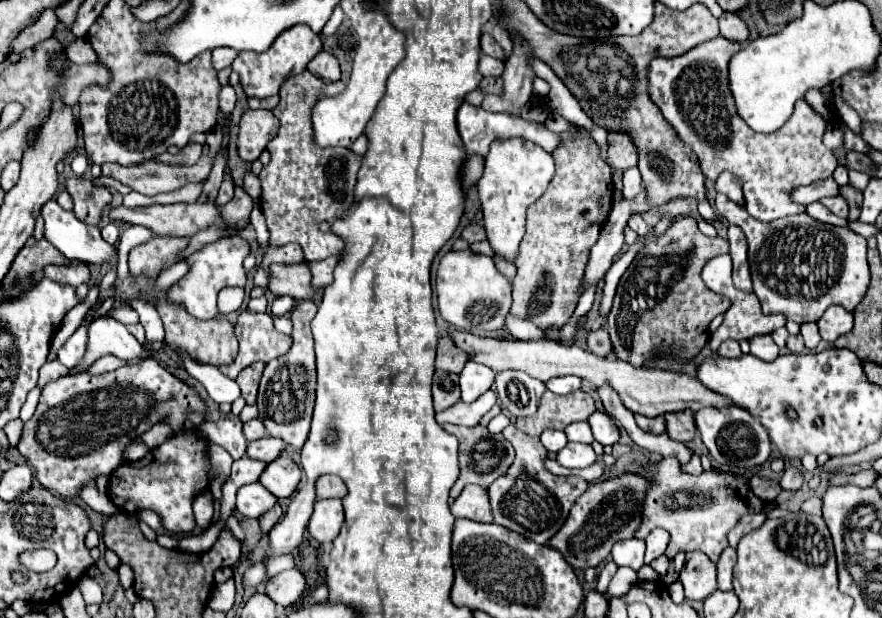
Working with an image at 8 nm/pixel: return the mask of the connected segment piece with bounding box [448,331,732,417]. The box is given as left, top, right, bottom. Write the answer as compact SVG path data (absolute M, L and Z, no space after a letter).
M452 331L448 335L456 341L456 345L460 345L460 349L472 351L474 361L488 365L496 373L508 371L508 369L518 369L544 383L552 377L576 375L576 377L588 381L596 389L606 383L620 395L624 407L628 407L632 413L640 413L646 417L656 417L656 415L666 415L666 413L676 413L676 411L686 411L686 409L696 413L702 407L722 409L722 407L732 405L732 401L728 401L728 397L716 395L714 391L700 385L696 381L696 377L690 377L686 373L634 367L620 359L596 357L594 353L584 351L576 345L564 345L564 343L556 343L556 341L514 341L512 343L512 341L500 341L500 339L492 339L492 337L476 337L476 335L464 333L464 331Z

